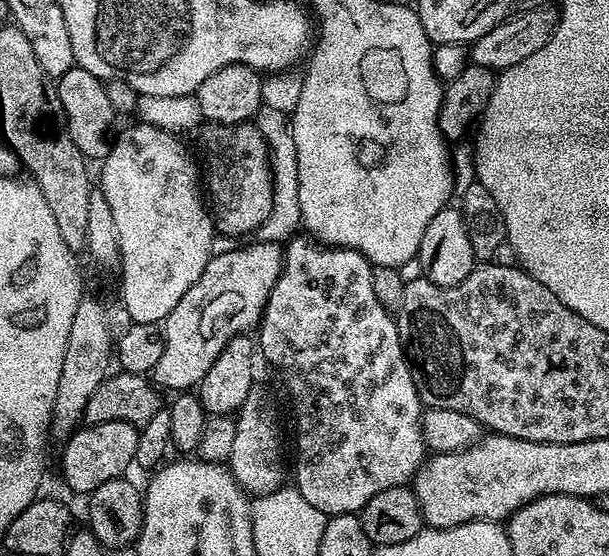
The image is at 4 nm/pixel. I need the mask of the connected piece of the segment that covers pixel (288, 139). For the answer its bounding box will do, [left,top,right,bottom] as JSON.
[253,104,301,243]

